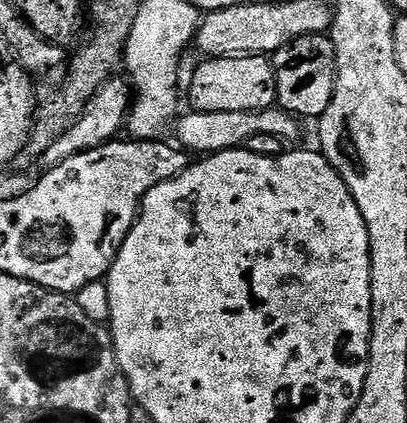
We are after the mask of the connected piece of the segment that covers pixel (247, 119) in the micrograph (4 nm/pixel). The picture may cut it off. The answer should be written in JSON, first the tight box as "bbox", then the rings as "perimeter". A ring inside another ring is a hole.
{"bbox":[178,109,300,156],"perimeter":[[[268,109],[265,111],[197,111],[191,115],[184,114],[178,120],[178,142],[188,152],[200,151],[200,156],[215,155],[218,151],[233,151],[242,148],[253,137],[268,135],[294,141],[299,135],[300,120],[282,109]],[[183,119],[183,120],[182,120]]]}

